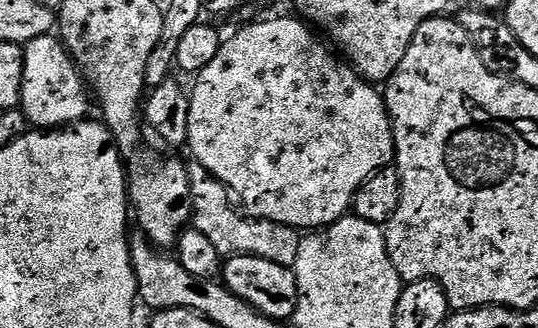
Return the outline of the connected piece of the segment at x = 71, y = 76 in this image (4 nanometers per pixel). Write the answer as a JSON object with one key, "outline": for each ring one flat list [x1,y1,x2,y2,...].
{"outline":[[55,36,35,38,26,43,23,56,23,97,21,109,35,128,62,128,86,119,87,94,84,79,67,53,67,47]]}

